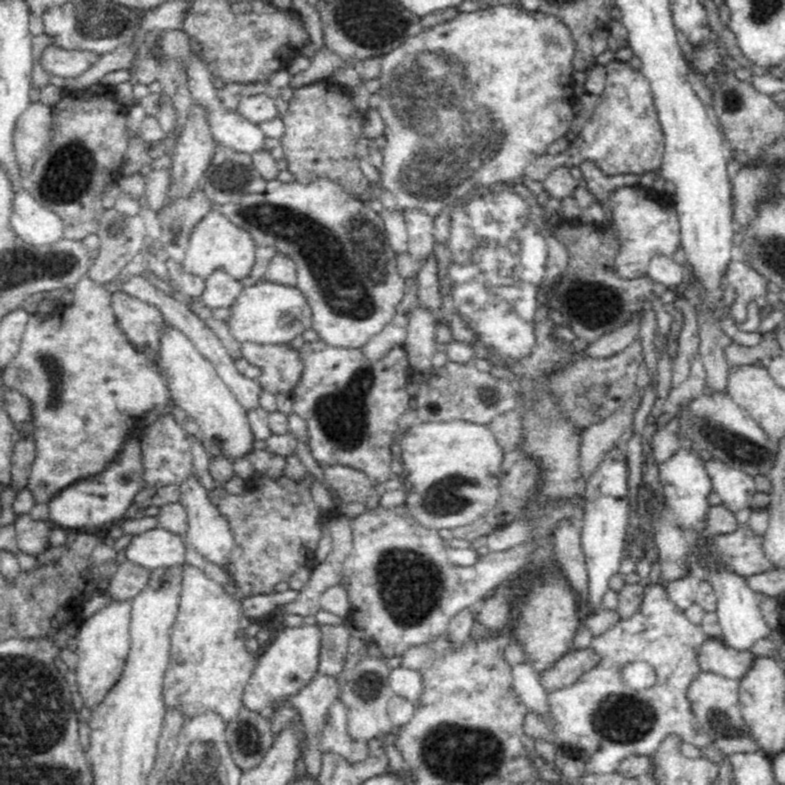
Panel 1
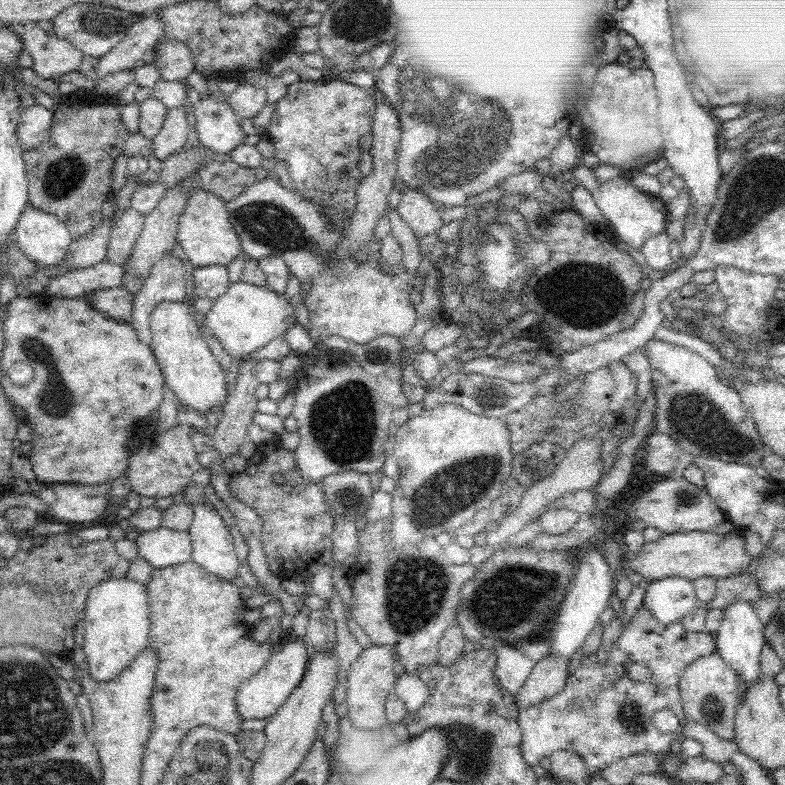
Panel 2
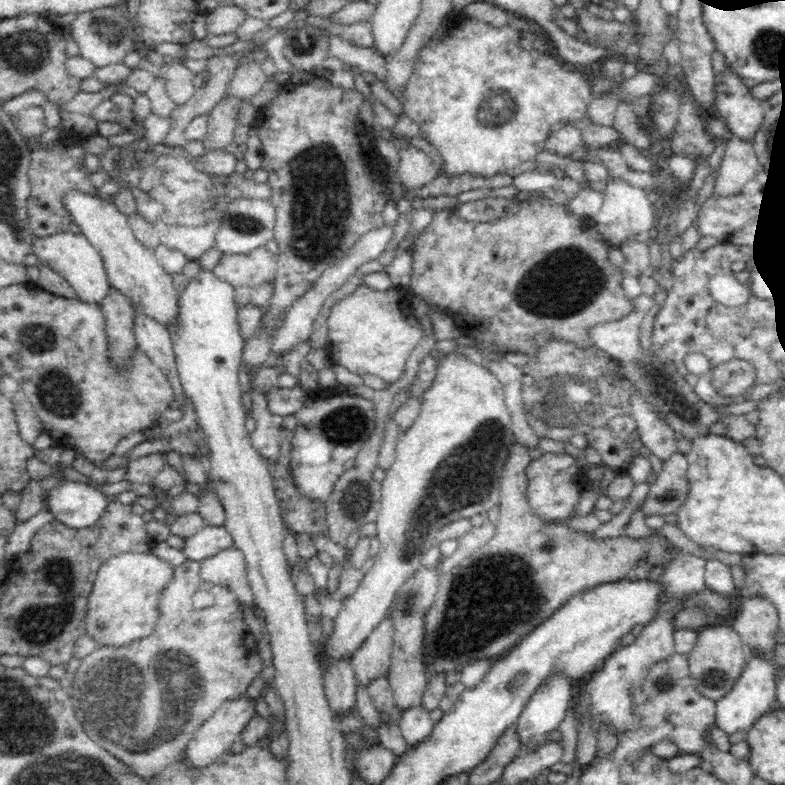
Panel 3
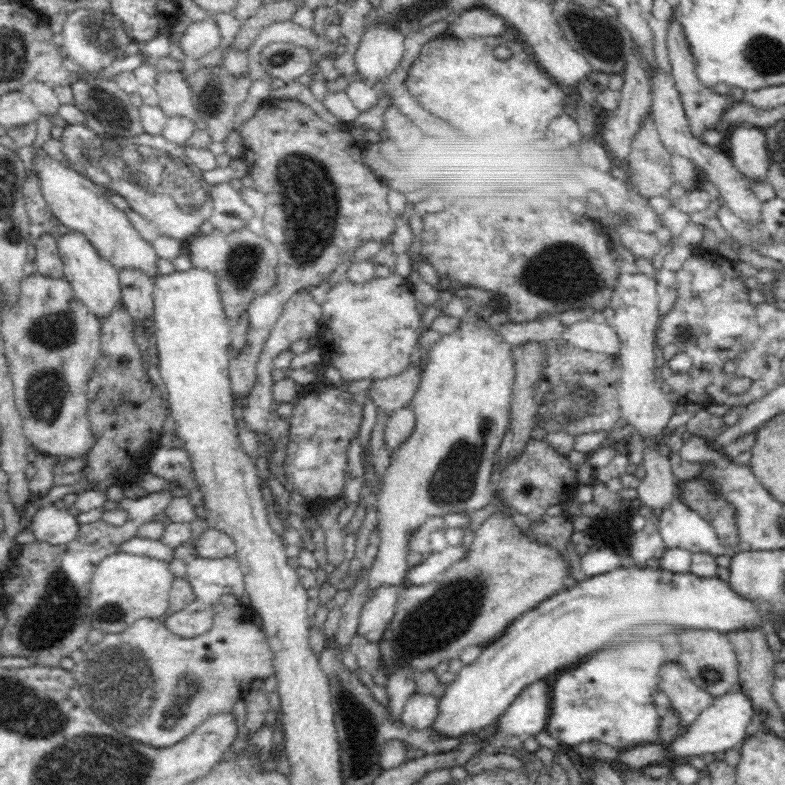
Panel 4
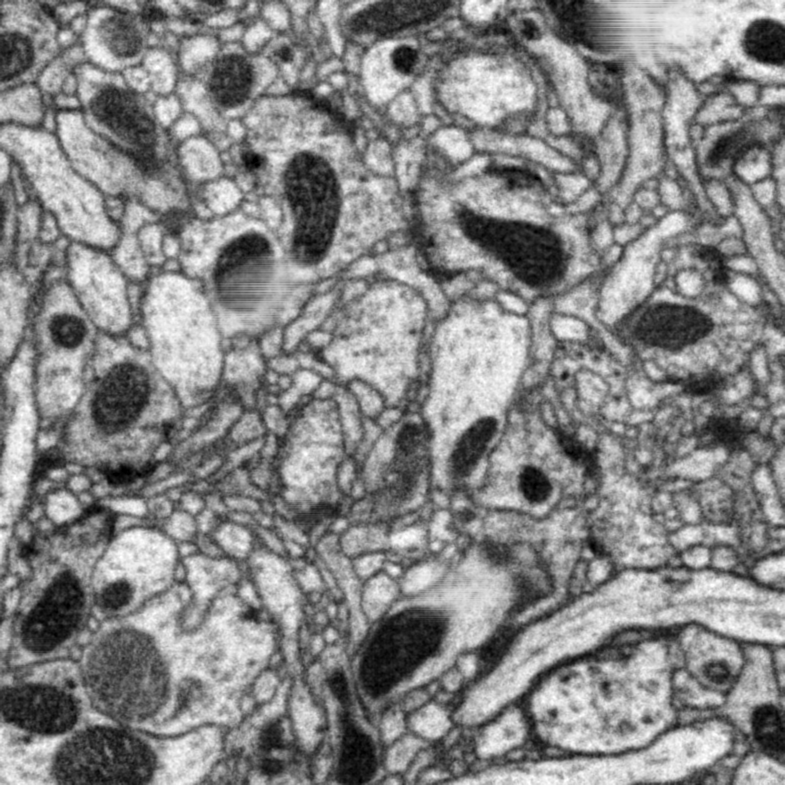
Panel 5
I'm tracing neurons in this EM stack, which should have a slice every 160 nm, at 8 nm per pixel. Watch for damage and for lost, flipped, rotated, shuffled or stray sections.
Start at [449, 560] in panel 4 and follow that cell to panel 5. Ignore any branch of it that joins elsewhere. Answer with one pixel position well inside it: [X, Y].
[422, 577]

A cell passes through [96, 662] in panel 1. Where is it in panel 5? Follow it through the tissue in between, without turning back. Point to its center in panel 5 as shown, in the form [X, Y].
[141, 562]

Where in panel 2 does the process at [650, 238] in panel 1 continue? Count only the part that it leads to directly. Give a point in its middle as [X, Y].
[635, 215]

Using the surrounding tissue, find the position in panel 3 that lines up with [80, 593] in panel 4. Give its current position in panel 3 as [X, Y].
[88, 584]

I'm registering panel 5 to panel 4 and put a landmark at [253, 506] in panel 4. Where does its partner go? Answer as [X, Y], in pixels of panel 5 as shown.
[252, 503]

